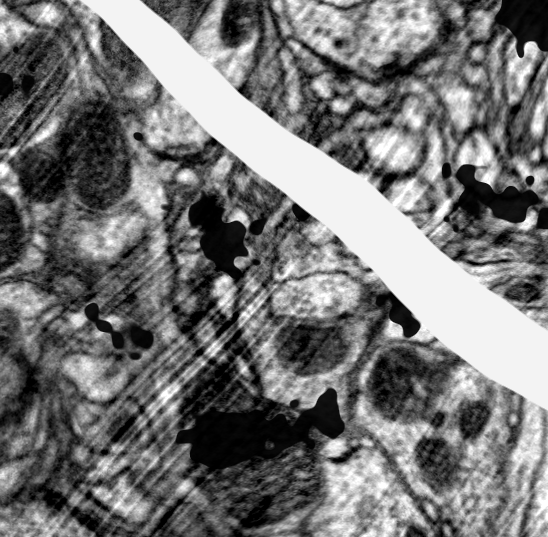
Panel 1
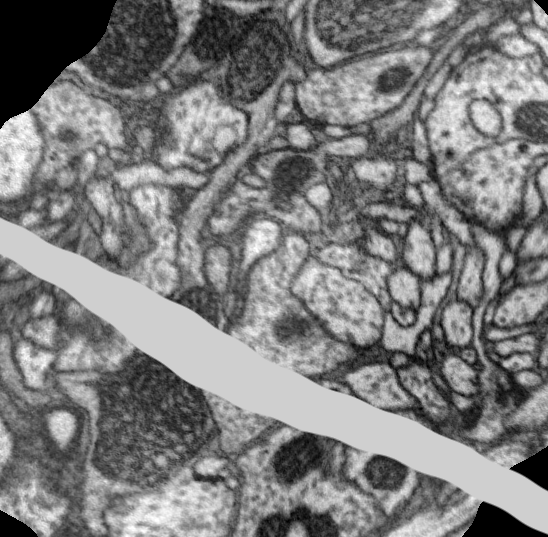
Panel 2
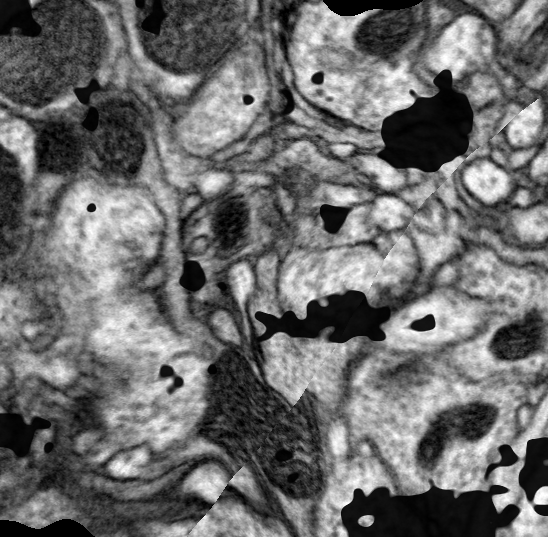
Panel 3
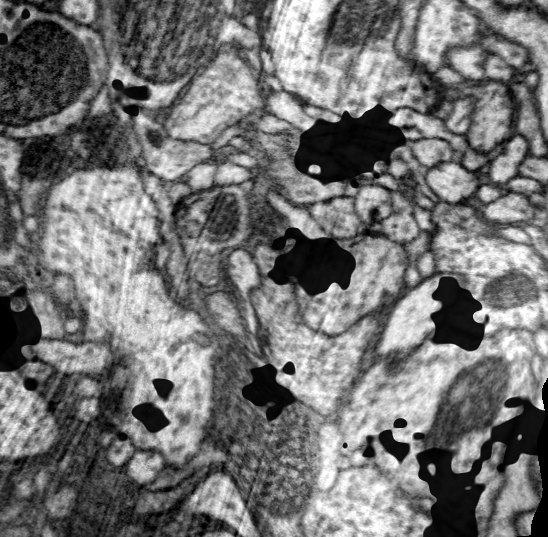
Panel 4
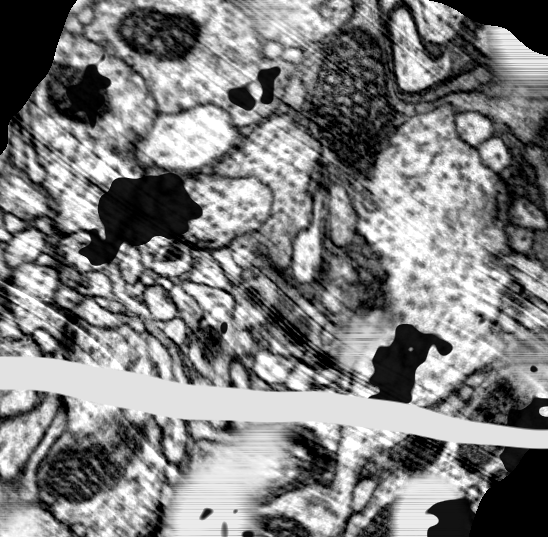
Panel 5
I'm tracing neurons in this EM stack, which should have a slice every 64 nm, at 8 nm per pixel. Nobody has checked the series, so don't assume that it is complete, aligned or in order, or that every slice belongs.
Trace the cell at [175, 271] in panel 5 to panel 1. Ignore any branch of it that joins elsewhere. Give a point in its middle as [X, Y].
[402, 195]

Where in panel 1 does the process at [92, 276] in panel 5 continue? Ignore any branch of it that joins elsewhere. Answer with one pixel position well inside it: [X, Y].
[465, 108]

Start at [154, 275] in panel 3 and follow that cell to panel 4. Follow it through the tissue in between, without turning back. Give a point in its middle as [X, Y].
[161, 254]

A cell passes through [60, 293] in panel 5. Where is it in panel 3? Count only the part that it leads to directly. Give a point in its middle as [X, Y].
[485, 122]

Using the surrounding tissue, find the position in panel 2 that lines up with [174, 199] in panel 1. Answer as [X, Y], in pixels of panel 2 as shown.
[274, 138]

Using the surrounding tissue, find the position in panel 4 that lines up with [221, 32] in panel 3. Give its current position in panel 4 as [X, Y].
[198, 36]

